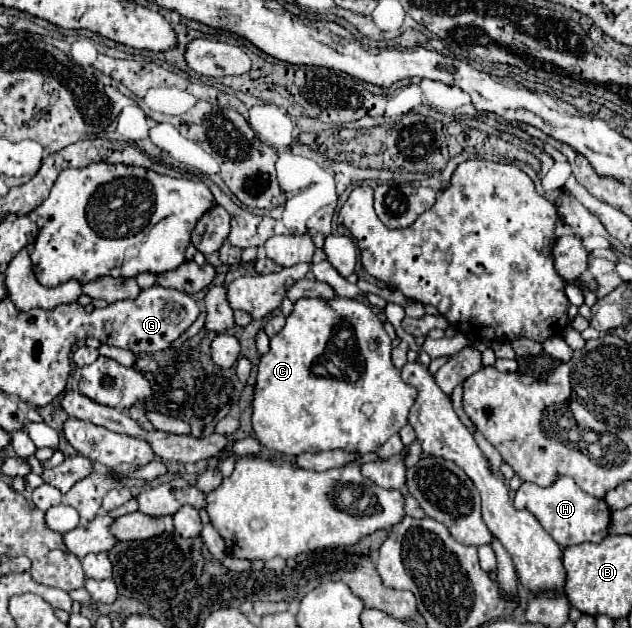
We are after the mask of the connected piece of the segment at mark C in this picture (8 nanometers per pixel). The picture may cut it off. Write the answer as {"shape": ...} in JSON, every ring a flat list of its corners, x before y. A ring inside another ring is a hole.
{"shape":[[298,299,286,325,270,339,270,351,260,355,254,385,252,429,256,439,278,453,298,457,302,453,320,453,346,449,370,453,386,443,408,423,408,411,418,397,418,389,402,381,400,369,392,365,392,339,370,305,358,299],[362,405,372,405,372,417,364,417]]}

